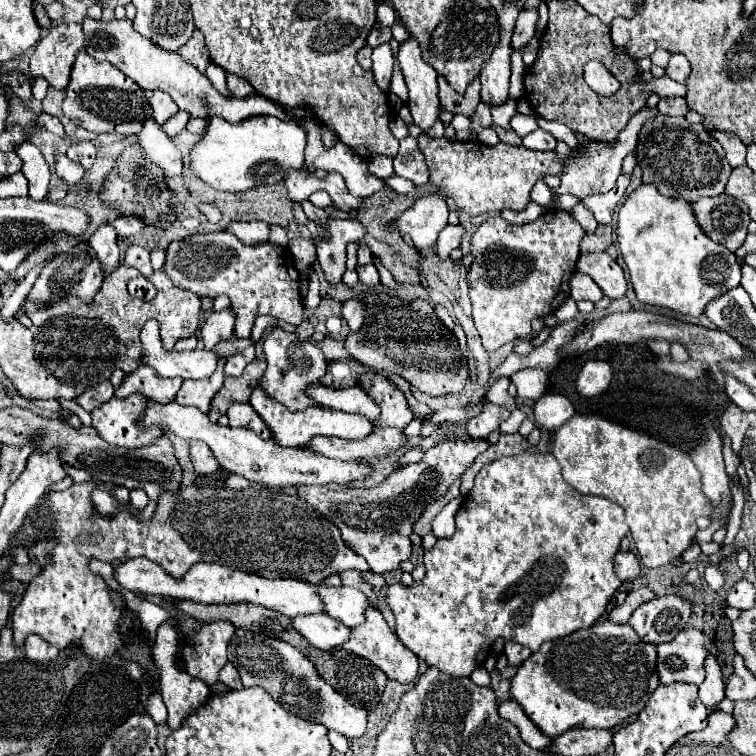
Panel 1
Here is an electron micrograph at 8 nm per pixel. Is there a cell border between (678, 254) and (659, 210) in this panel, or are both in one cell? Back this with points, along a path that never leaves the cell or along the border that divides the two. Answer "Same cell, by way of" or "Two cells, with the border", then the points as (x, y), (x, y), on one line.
Same cell, by way of (666, 231)

